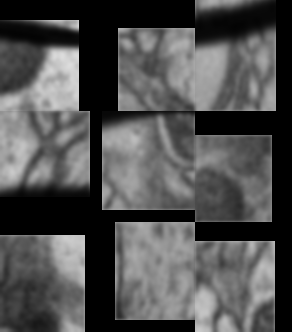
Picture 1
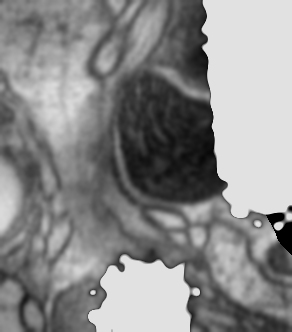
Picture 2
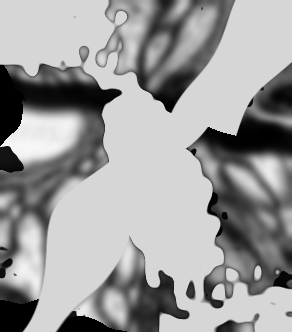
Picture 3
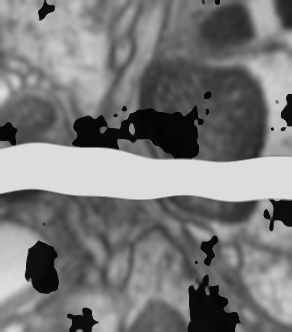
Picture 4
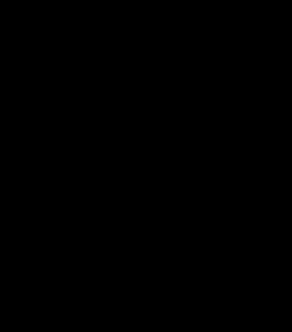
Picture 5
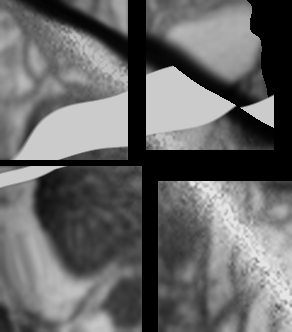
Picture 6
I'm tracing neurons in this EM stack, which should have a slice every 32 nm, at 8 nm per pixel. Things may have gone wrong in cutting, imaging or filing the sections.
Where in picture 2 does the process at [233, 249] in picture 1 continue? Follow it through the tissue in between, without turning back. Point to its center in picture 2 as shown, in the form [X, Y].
[38, 243]

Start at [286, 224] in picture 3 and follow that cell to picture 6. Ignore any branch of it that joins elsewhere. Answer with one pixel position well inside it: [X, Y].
[36, 62]

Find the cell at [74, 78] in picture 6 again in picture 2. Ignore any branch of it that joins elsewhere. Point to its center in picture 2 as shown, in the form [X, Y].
[170, 221]

